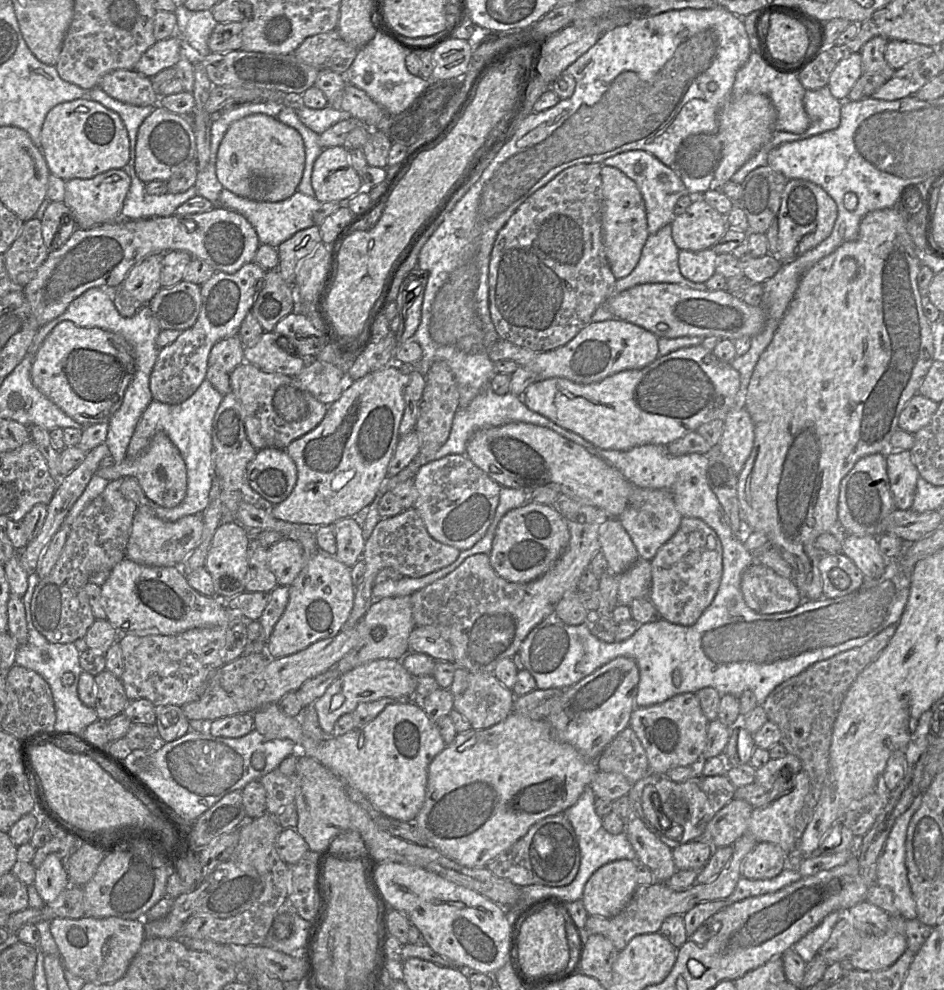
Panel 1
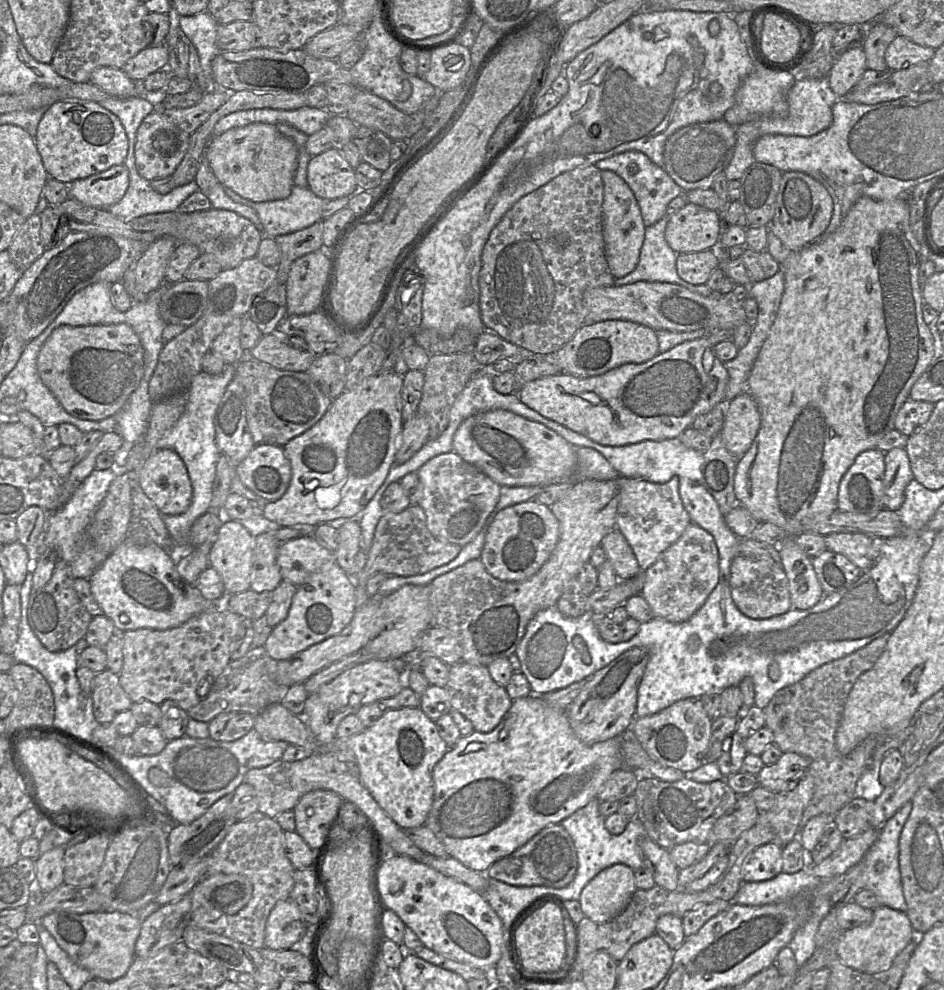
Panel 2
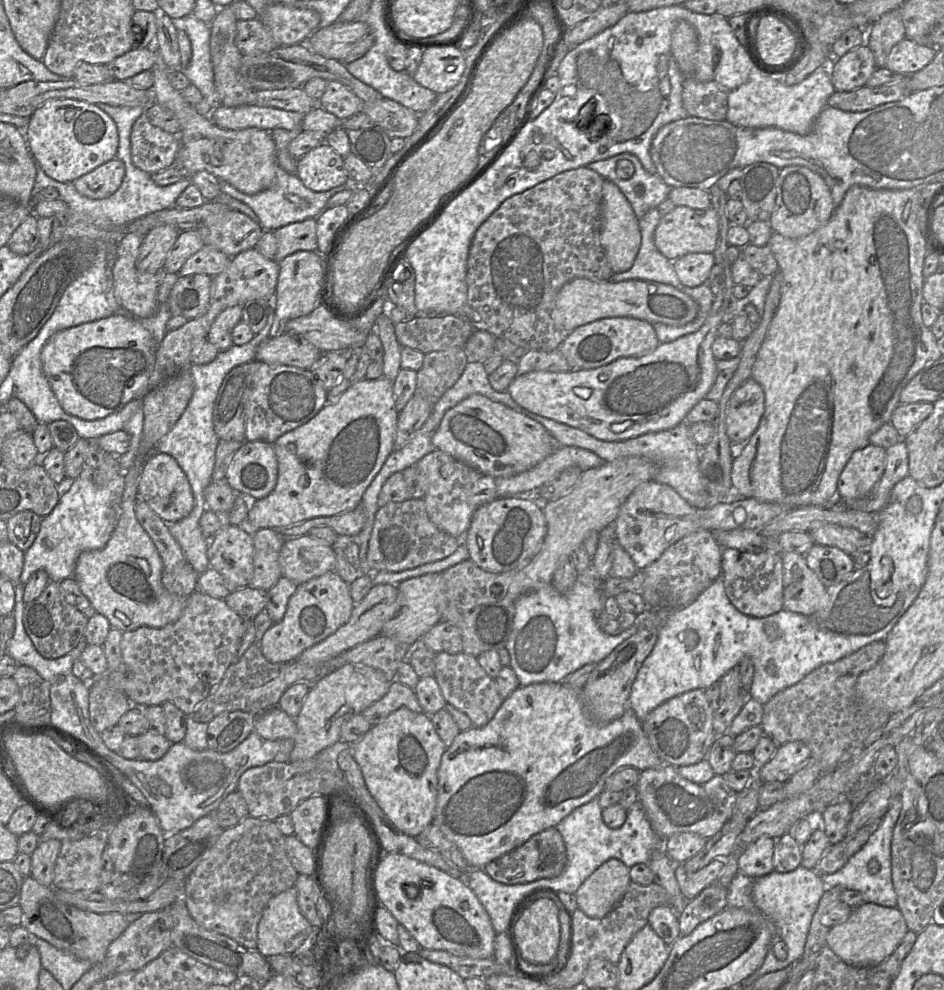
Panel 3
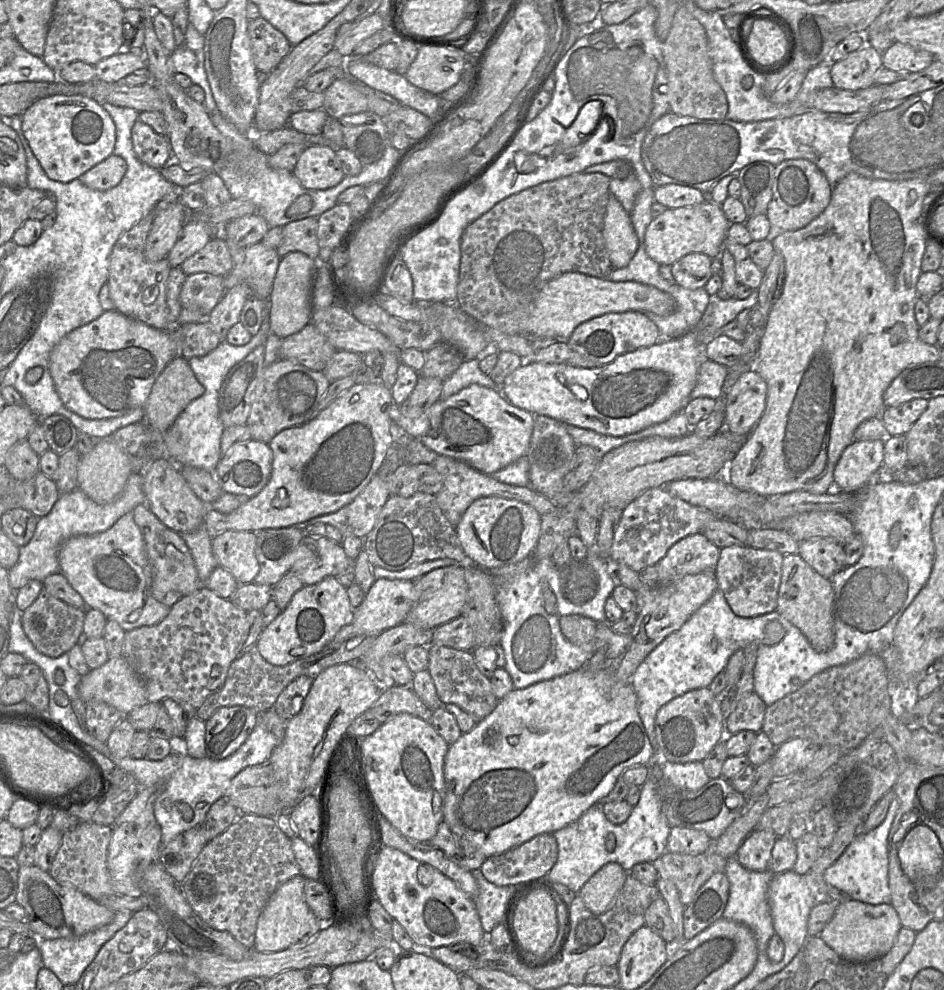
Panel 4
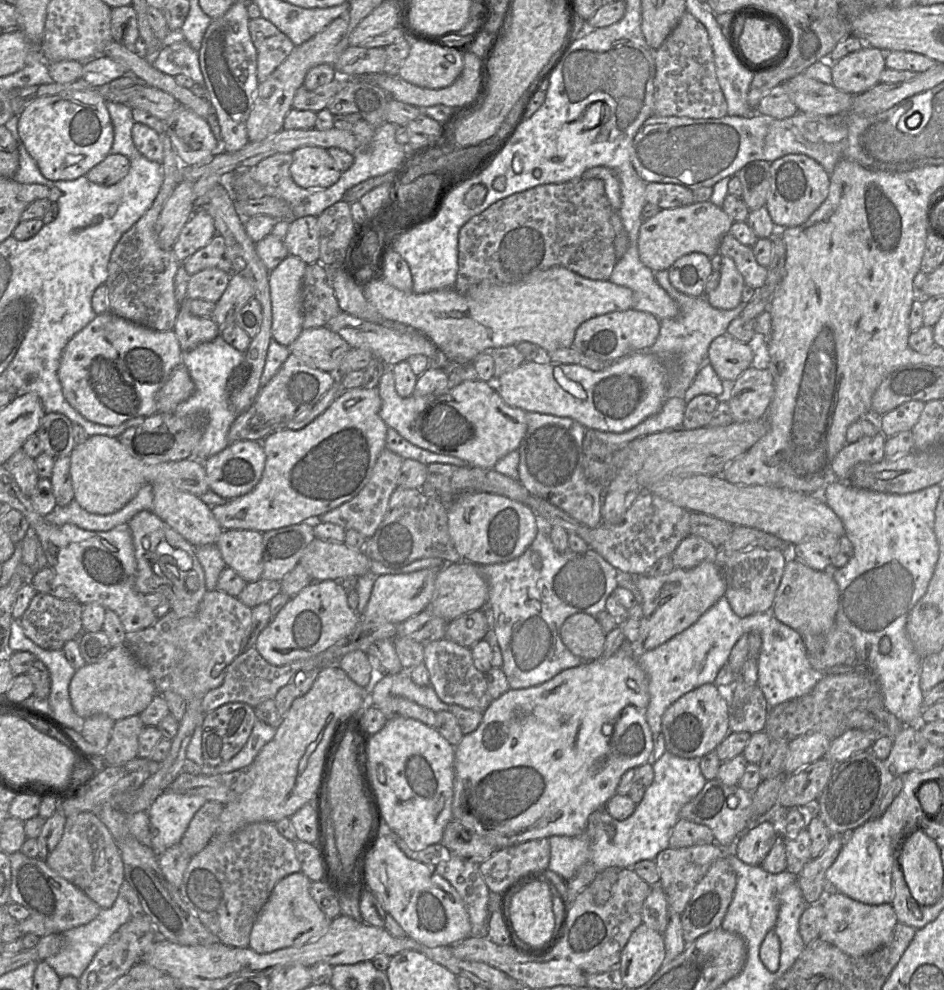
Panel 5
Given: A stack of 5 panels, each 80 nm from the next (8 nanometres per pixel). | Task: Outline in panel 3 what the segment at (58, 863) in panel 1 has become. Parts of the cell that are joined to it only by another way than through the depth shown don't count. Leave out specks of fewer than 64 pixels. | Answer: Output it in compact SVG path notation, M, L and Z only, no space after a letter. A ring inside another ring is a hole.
M50 839L40 842L31 854L31 876L40 884L53 886L54 868L61 849L61 841Z

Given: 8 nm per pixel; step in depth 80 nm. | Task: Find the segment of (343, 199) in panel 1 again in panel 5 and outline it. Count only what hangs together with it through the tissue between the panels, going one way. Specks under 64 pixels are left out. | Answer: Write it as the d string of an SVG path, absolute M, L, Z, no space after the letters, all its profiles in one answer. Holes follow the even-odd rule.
M302 147L292 153L290 175L304 189L326 189L334 185L342 172L337 168L327 149Z

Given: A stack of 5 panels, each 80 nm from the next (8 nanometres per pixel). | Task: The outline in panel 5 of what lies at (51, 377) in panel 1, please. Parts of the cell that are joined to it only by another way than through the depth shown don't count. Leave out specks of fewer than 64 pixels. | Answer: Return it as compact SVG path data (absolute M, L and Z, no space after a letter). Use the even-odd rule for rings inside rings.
M107 311L96 315L68 341L61 355L58 378L65 399L85 419L104 426L118 426L127 420L157 413L155 396L181 358L182 351L173 331L152 330Z

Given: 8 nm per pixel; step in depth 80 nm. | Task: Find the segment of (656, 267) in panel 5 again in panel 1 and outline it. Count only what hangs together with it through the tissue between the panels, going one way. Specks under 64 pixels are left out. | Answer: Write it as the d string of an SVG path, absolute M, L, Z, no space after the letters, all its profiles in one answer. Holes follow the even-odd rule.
M701 197L693 199L687 209L671 222L672 239L679 250L710 249L726 232L725 216Z

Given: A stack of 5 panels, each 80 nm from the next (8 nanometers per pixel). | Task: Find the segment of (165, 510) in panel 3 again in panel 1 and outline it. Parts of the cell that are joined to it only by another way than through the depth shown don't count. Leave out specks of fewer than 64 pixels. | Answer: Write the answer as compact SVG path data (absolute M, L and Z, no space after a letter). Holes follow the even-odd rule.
M163 432L156 433L147 449L137 458L125 458L112 467L98 467L95 474L108 481L133 477L138 481L146 497L153 503L164 508L176 507L186 495L187 472L185 462L177 447Z

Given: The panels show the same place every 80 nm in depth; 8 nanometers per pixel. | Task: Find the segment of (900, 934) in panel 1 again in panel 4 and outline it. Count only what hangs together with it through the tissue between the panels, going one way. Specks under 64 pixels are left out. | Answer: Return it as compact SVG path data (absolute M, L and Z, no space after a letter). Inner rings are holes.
M852 899L837 905L832 919L819 936L842 958L867 962L887 954L901 928L899 915L891 904L872 905Z

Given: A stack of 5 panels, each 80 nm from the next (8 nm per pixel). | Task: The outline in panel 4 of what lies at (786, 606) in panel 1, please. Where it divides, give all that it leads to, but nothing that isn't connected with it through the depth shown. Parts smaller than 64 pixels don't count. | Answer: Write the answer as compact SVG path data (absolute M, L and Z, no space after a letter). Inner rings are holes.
M733 545L720 549L720 557L715 568L715 575L718 588L723 591L727 603L735 615L754 617L776 610L783 558L784 555L778 551L758 549L750 546Z

